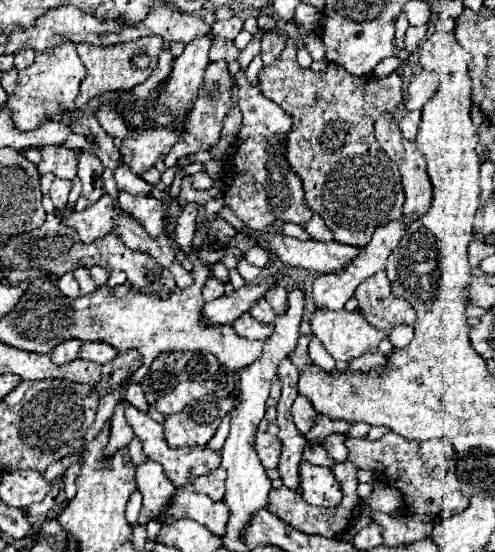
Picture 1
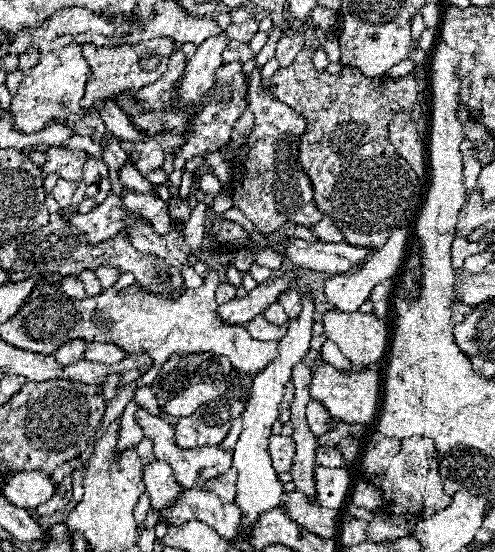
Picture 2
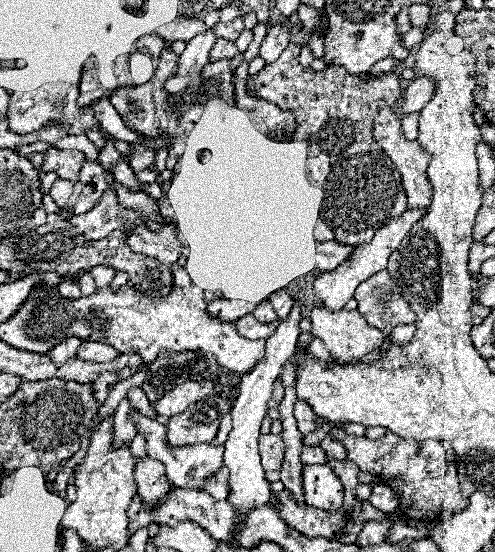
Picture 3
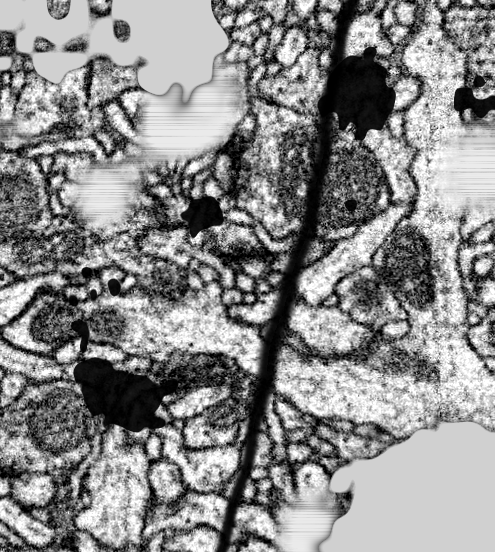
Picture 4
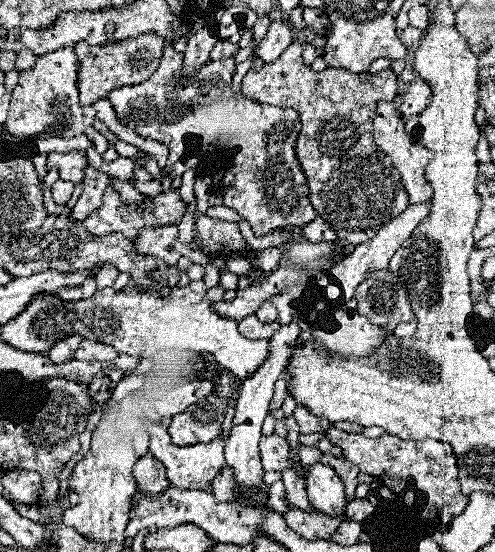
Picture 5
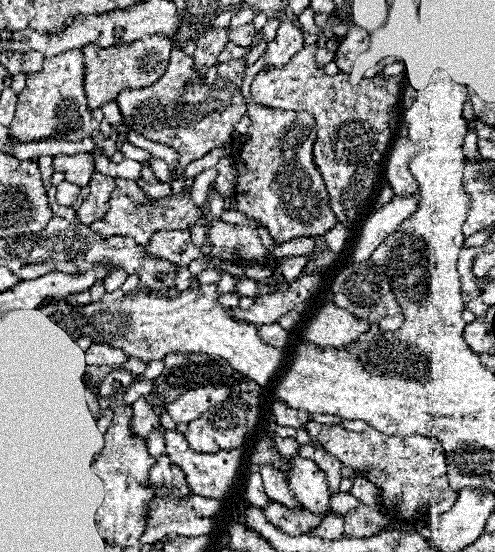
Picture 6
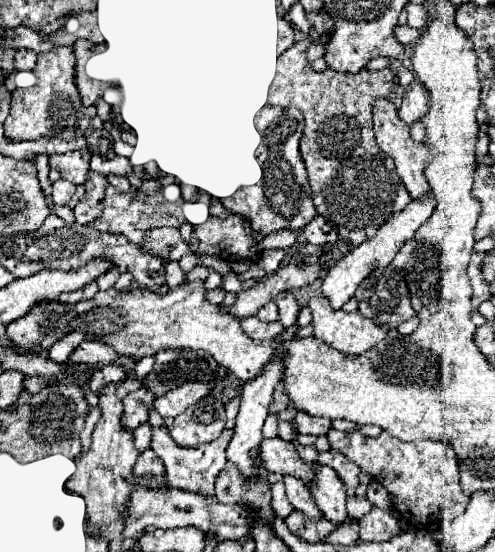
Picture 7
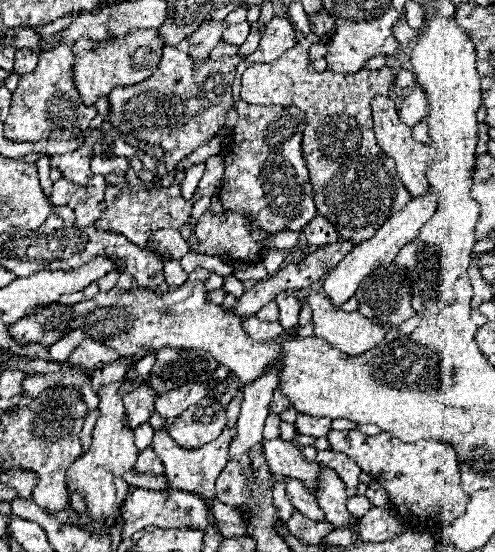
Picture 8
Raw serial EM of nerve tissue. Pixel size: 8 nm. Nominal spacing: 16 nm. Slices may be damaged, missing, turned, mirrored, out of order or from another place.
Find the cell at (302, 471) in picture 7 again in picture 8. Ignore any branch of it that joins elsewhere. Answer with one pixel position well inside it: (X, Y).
(283, 458)

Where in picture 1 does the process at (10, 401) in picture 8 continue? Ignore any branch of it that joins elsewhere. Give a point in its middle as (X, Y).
(6, 383)

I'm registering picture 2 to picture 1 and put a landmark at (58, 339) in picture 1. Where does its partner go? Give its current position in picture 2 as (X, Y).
(63, 340)

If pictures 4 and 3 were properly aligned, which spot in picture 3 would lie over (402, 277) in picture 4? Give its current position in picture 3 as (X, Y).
(414, 280)

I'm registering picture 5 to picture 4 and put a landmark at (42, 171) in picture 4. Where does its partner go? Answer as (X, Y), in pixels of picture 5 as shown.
(35, 169)

